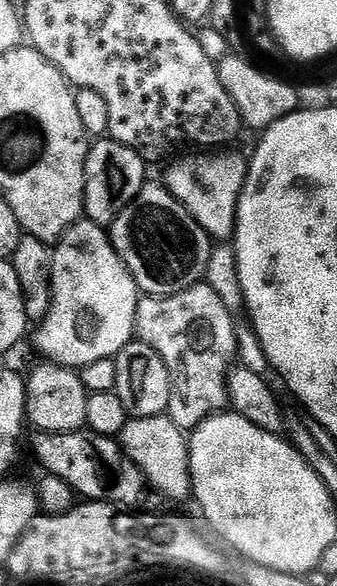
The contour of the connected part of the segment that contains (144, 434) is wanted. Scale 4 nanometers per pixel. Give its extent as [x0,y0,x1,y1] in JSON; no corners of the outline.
[118,415,192,501]

